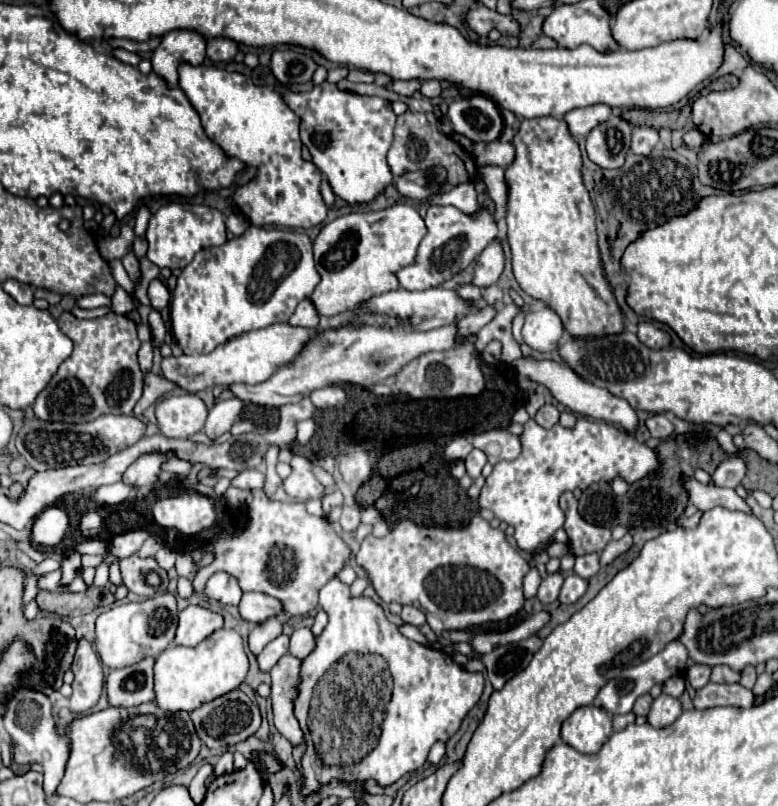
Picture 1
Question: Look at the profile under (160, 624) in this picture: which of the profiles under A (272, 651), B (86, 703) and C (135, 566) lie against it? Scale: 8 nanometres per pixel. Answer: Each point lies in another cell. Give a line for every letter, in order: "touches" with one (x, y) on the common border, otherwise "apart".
A: apart
B: touches (99, 657)
C: touches (152, 596)

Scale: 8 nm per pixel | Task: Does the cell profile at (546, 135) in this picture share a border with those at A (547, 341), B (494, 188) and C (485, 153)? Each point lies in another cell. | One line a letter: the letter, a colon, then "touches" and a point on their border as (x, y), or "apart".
A: touches (557, 315)
B: touches (507, 192)
C: touches (514, 157)

